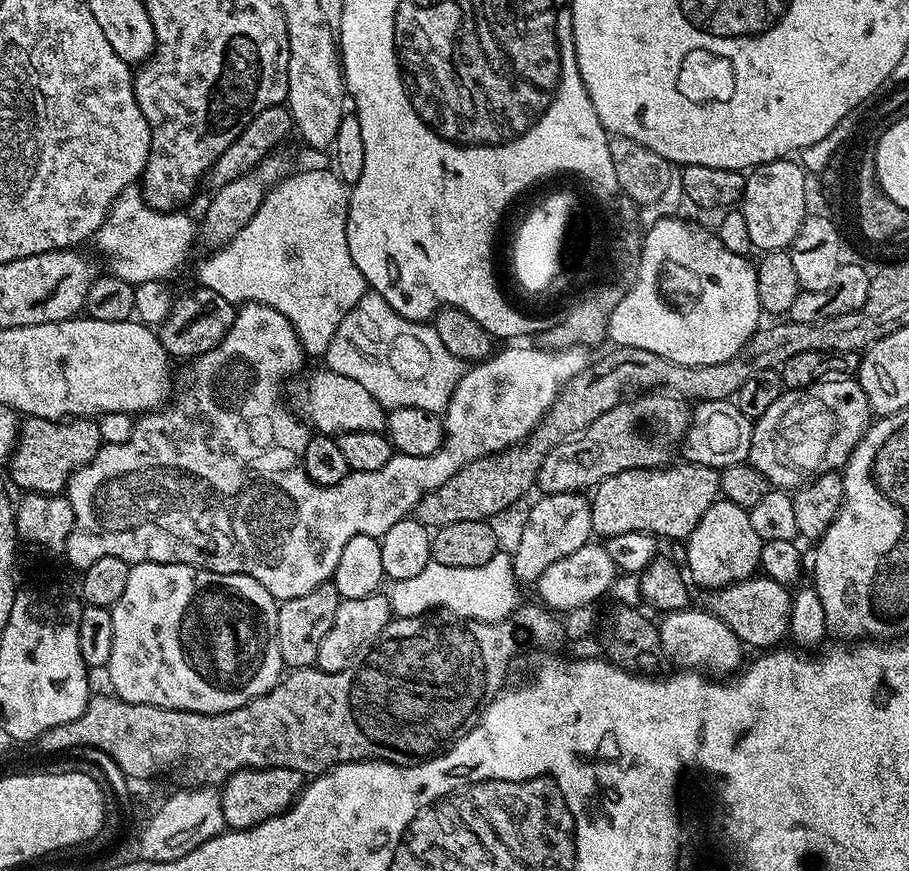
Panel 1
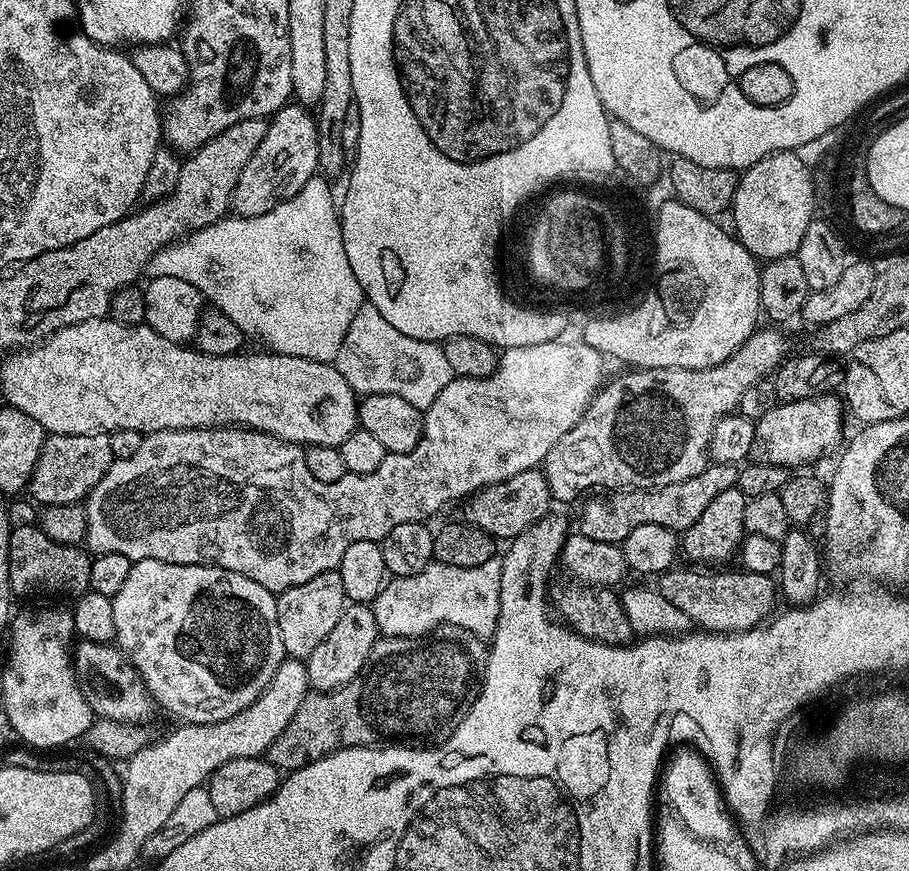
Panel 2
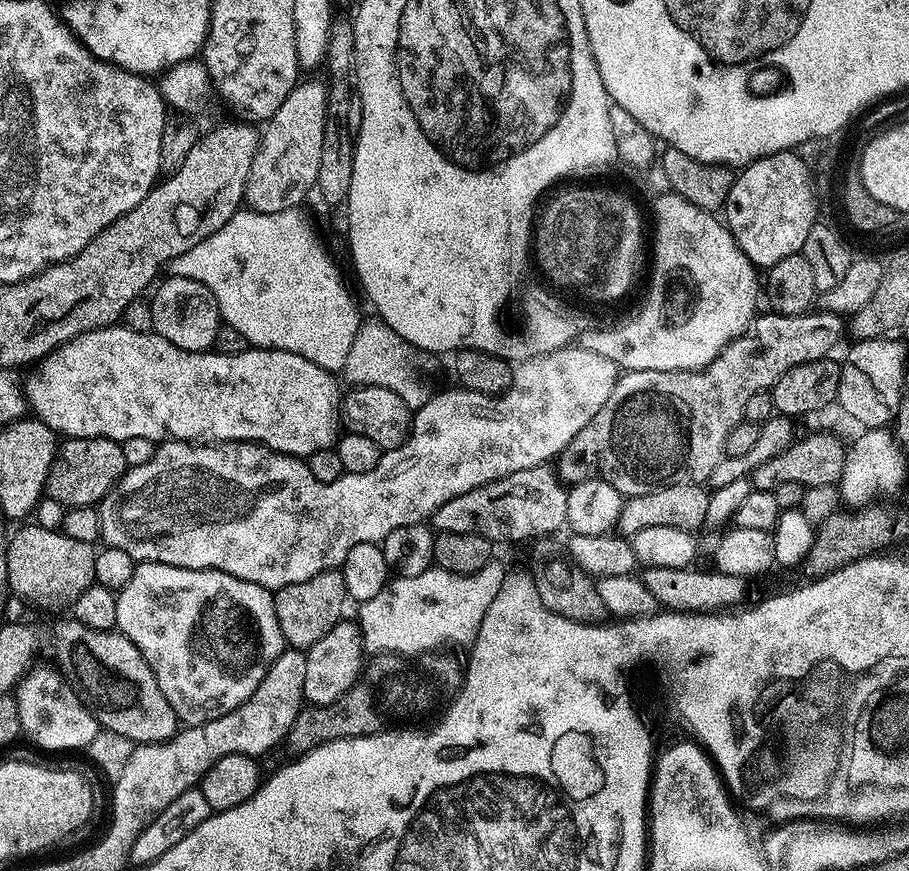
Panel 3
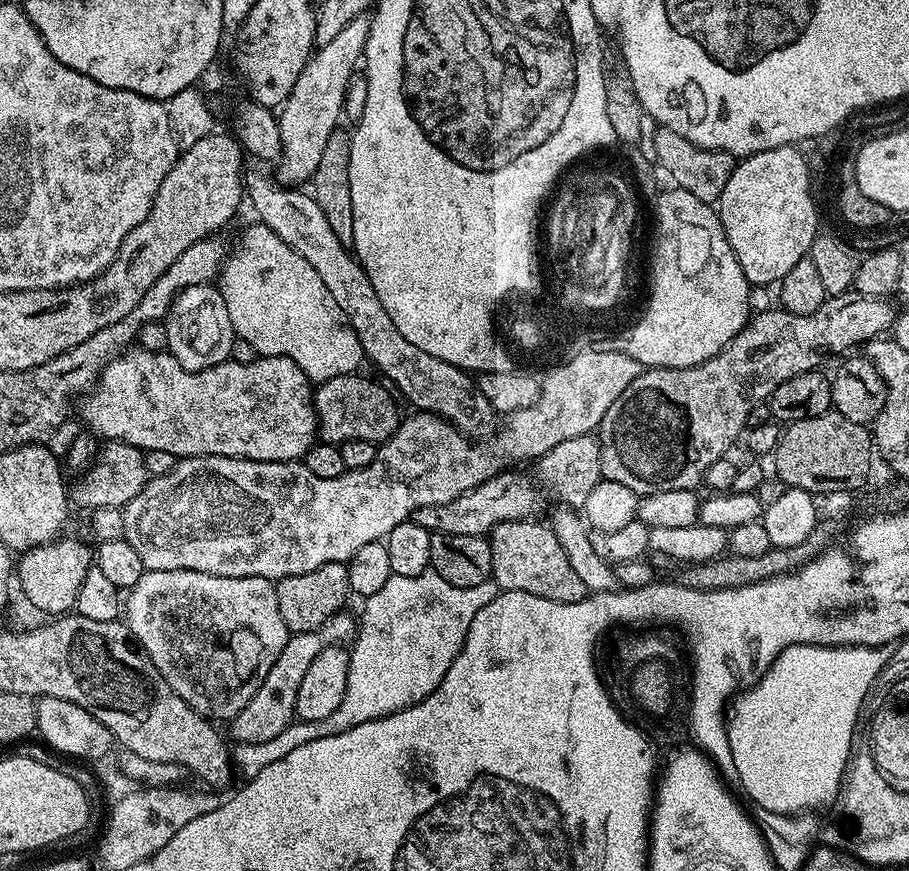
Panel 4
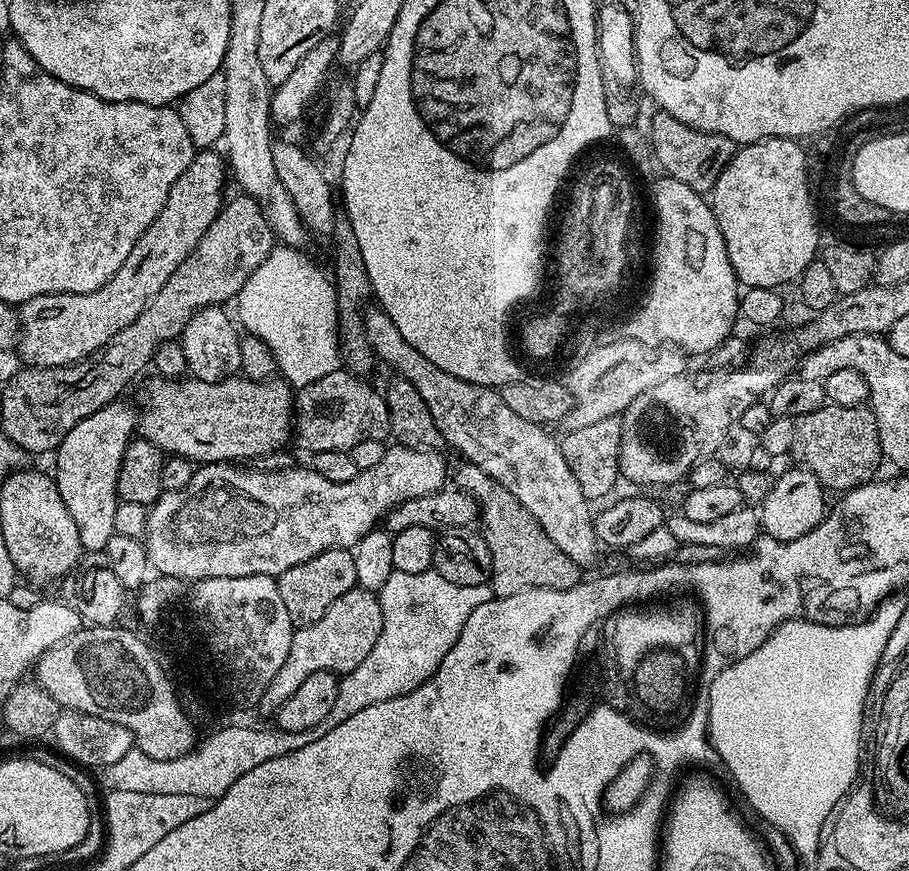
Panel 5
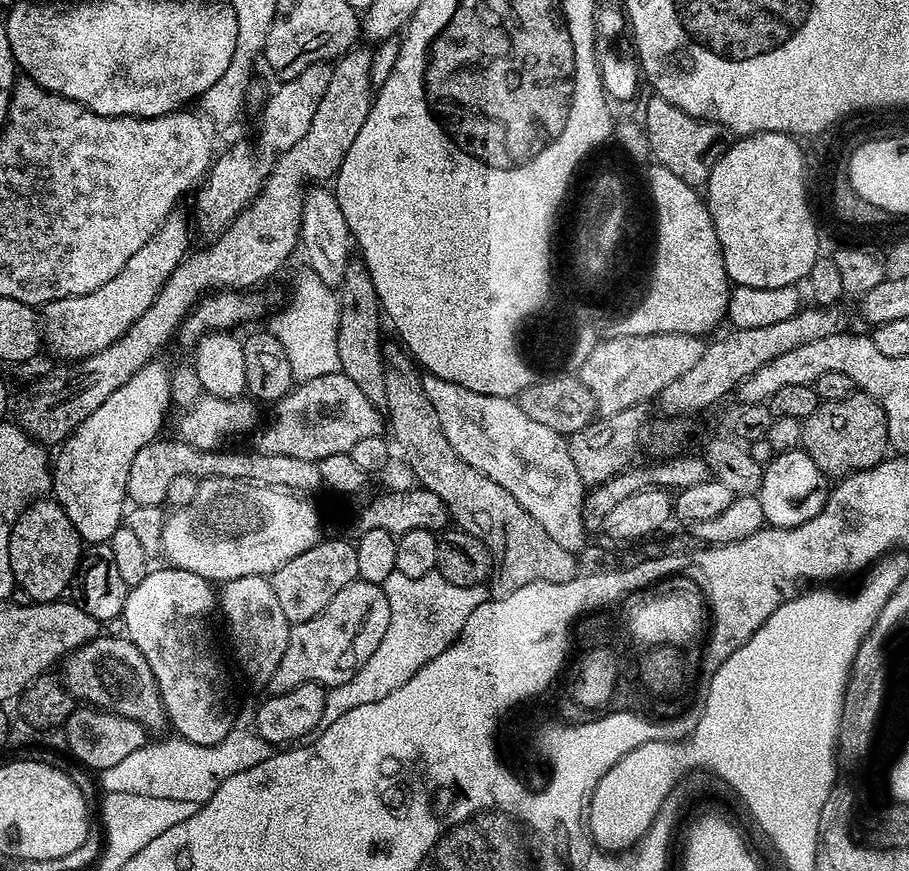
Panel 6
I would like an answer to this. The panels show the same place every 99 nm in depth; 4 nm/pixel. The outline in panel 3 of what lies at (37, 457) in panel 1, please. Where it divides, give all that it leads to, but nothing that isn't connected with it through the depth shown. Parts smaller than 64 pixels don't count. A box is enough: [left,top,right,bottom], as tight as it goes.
[46,438,129,508]

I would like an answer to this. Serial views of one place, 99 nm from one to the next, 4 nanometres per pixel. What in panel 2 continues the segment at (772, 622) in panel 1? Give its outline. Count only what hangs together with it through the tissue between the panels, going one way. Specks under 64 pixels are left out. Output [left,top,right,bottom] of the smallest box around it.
[658,567,778,633]

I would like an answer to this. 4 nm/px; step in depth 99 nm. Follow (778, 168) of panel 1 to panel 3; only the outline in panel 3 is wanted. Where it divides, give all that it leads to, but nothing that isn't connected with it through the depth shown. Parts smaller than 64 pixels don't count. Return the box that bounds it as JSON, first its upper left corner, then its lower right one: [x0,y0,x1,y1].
[722,151,816,269]

